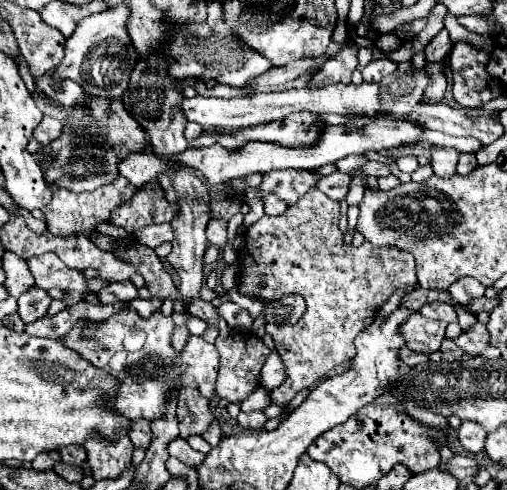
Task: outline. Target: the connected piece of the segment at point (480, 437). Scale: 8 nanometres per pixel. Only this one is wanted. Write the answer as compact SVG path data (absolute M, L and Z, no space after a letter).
M462 421L460 429L458 429L458 439L464 445L464 449L470 453L484 451L486 435L488 435L486 429L482 429L482 425L478 425L476 421Z

